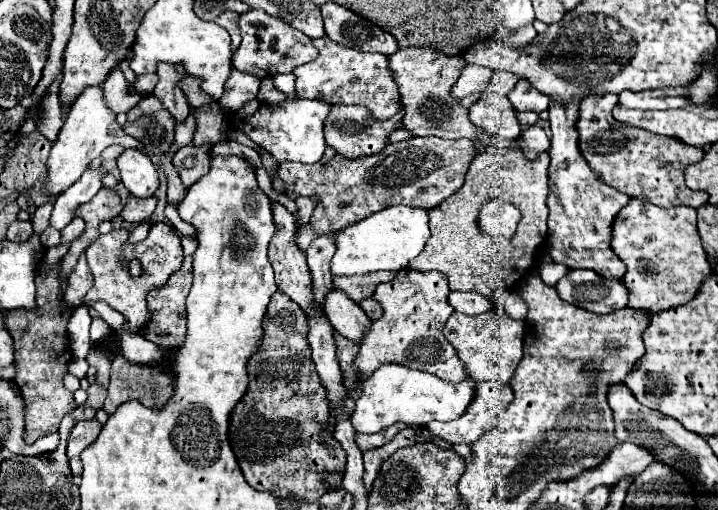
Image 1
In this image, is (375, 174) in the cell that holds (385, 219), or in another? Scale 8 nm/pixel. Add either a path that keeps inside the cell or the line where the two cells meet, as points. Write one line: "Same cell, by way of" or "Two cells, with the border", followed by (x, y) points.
Two cells, with the border (338, 232), (356, 222), (364, 221), (364, 218), (369, 218), (380, 210), (385, 210), (392, 206), (406, 205), (415, 206), (417, 209), (430, 209)

